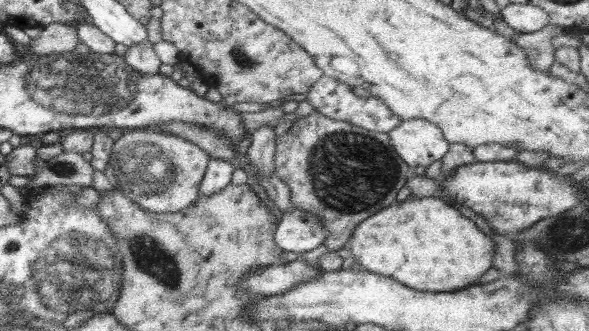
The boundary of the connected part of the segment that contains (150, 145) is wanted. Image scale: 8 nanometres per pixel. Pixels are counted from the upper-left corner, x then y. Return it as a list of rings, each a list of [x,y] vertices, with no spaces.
[[[135,129],[114,143],[110,161],[103,173],[117,191],[136,202],[141,208],[154,213],[176,213],[198,200],[200,183],[210,161],[211,158],[200,147],[186,139],[174,135],[162,135],[147,129]]]

